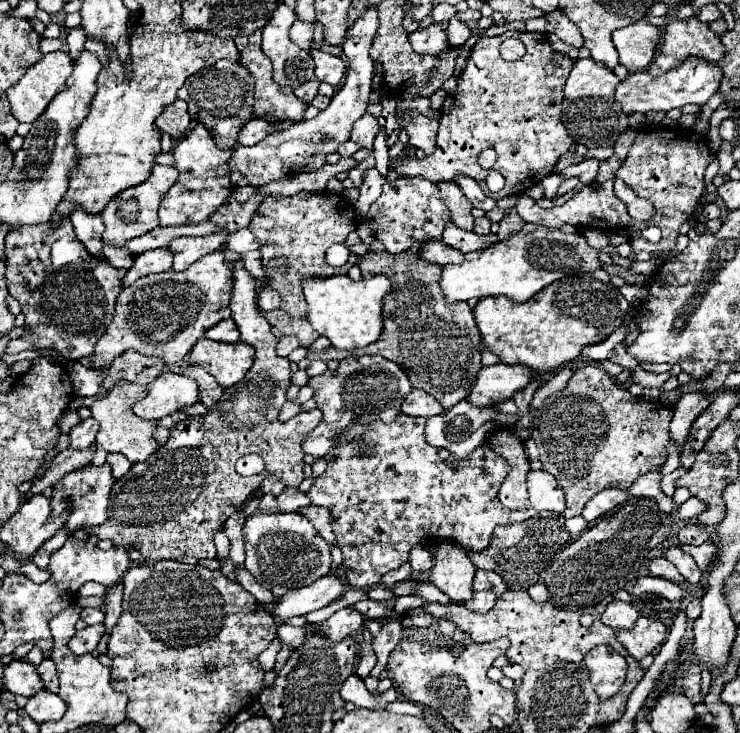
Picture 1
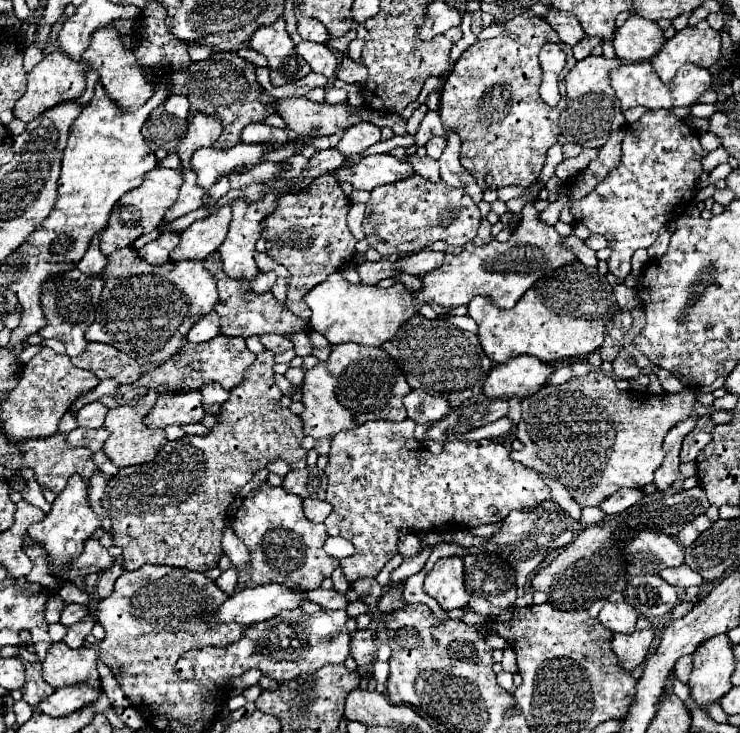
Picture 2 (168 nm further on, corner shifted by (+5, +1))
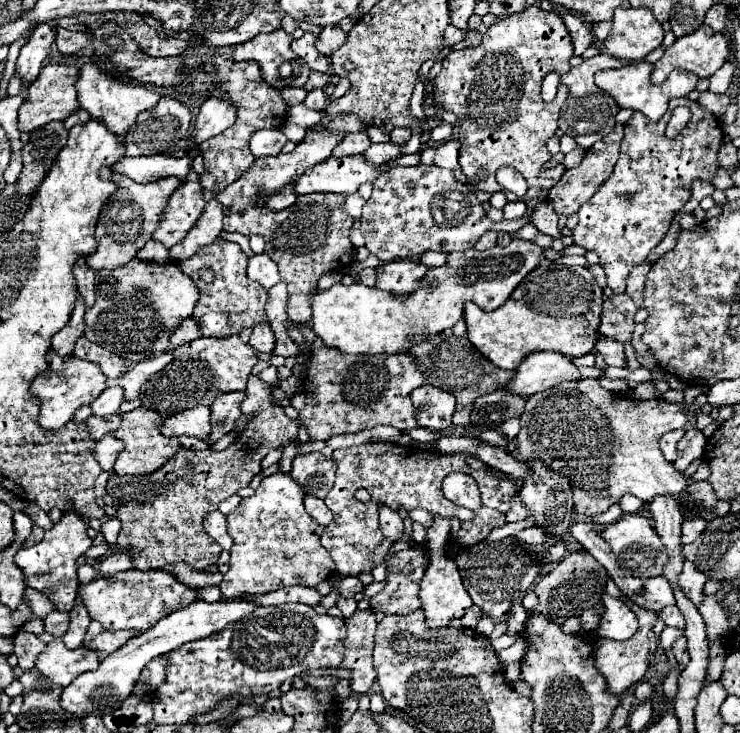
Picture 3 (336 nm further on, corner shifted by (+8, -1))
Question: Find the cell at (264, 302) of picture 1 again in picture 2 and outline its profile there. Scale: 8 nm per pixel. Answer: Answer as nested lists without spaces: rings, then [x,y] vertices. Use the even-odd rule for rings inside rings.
[[[274,271],[258,273],[258,279],[254,279],[252,289],[254,289],[256,293],[266,293],[266,291],[270,291],[270,289],[272,289],[274,281],[276,281],[276,273],[274,273]]]

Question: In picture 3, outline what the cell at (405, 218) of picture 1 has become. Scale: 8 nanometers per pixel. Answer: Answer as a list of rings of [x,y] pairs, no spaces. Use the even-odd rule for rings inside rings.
[[[419,163],[415,167],[391,167],[375,181],[373,195],[363,205],[361,233],[369,253],[387,263],[393,259],[417,259],[425,251],[467,251],[475,247],[487,229],[515,233],[527,223],[531,223],[531,215],[523,215],[515,221],[503,219],[491,223],[475,193],[467,193],[463,183],[455,181],[453,173]]]

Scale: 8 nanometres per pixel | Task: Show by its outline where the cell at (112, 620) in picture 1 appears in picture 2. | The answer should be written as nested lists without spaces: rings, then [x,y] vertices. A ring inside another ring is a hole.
[[[116,561],[116,563],[110,565],[106,571],[102,571],[102,575],[100,575],[100,579],[98,579],[98,585],[96,585],[98,597],[110,595],[110,591],[114,589],[114,583],[116,583],[116,579],[122,575],[122,571],[124,571],[122,561]]]

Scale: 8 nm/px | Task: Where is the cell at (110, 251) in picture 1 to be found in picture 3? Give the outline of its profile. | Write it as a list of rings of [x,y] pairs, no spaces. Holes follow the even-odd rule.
[[[135,257],[123,267],[97,271],[95,287],[95,305],[85,313],[85,337],[131,363],[151,359],[155,353],[167,353],[171,347],[169,337],[199,301],[195,281],[171,261],[151,265],[151,261]]]

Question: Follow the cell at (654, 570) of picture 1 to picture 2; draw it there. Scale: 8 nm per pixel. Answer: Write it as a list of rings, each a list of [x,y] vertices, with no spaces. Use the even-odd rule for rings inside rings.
[[[686,563],[682,567],[672,567],[672,569],[664,569],[658,573],[664,581],[668,581],[670,585],[674,587],[680,587],[680,589],[686,589],[686,587],[692,587],[692,585],[702,585],[704,579],[692,571]]]

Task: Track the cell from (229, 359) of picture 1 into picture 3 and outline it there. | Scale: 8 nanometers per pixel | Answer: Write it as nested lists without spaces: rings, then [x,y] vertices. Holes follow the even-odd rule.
[[[239,335],[225,339],[199,337],[175,347],[173,361],[163,371],[149,377],[149,381],[141,387],[141,401],[145,407],[155,409],[161,417],[191,409],[195,405],[211,405],[211,399],[215,399],[219,393],[243,391],[257,361],[259,359],[253,347],[243,343]]]

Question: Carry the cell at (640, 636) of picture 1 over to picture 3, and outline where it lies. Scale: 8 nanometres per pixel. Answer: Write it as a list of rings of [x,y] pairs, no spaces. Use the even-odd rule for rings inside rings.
[[[621,593],[622,600],[632,609],[636,614],[639,622],[639,628],[637,633],[627,639],[627,641],[603,641],[599,639],[597,641],[597,649],[595,649],[595,661],[597,661],[597,669],[603,673],[603,677],[607,679],[607,685],[609,685],[609,691],[615,693],[615,695],[621,695],[623,691],[627,691],[631,685],[635,685],[647,671],[649,667],[649,661],[655,653],[655,649],[659,647],[659,635],[653,633],[653,613],[651,611],[643,611],[640,607],[637,607],[630,599],[627,599],[623,593]]]

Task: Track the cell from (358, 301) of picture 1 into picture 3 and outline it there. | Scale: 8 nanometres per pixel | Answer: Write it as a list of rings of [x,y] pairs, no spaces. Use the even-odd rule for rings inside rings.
[[[513,239],[507,247],[495,245],[487,251],[469,249],[447,255],[447,263],[433,267],[415,293],[397,295],[361,283],[349,287],[335,283],[329,289],[315,289],[309,297],[313,307],[313,331],[325,345],[337,347],[343,353],[403,353],[413,343],[427,339],[427,335],[451,329],[461,319],[467,301],[475,301],[485,311],[499,309],[543,259],[543,247],[533,241]]]

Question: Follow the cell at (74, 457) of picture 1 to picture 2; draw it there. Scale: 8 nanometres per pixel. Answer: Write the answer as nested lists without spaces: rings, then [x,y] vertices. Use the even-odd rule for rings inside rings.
[[[78,427],[74,431],[68,433],[68,443],[72,447],[78,447],[78,445],[84,445],[84,447],[90,447],[90,451],[100,451],[104,447],[104,441],[108,439],[106,435],[106,429],[100,427],[100,429],[90,429],[90,427]]]

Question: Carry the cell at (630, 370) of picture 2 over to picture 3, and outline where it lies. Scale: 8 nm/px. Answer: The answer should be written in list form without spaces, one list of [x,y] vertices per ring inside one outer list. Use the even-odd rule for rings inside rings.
[[[599,337],[595,349],[605,357],[605,363],[607,363],[609,367],[625,367],[625,365],[627,365],[625,353],[623,353],[623,345],[621,345],[619,341]]]

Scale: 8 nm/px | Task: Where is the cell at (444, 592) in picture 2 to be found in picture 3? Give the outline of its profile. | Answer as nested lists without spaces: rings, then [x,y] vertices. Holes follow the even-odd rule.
[[[434,515],[433,517],[433,524],[427,529],[429,565],[427,565],[427,571],[421,579],[419,599],[421,599],[421,607],[425,609],[427,625],[431,629],[437,629],[437,627],[447,627],[449,621],[455,619],[455,617],[463,617],[465,611],[473,605],[473,601],[471,601],[469,593],[463,589],[463,583],[461,583],[455,561],[451,561],[445,552],[451,532],[450,519],[443,519],[440,515]]]

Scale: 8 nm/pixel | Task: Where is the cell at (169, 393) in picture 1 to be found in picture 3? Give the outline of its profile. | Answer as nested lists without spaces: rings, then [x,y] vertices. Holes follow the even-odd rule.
[[[197,405],[187,411],[173,413],[163,419],[161,433],[167,437],[179,437],[179,435],[193,435],[199,439],[207,439],[211,431],[209,425],[209,407]]]

